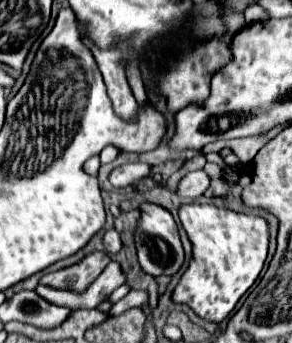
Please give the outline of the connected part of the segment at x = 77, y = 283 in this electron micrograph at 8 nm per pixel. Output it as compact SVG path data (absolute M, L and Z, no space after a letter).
M94 251L86 255L82 261L78 261L76 265L42 275L40 283L58 287L58 289L86 289L94 281L94 277L98 277L104 271L108 263L110 263L110 257L106 253Z

